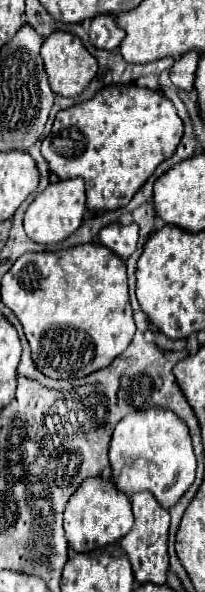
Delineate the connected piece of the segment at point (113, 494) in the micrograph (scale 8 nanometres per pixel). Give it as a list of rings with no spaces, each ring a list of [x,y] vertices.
[[[90,477],[82,481],[82,485],[70,497],[64,511],[64,529],[66,539],[74,551],[94,551],[106,547],[110,543],[120,541],[134,525],[130,499],[126,493],[118,491],[112,481],[104,481],[100,477]]]

